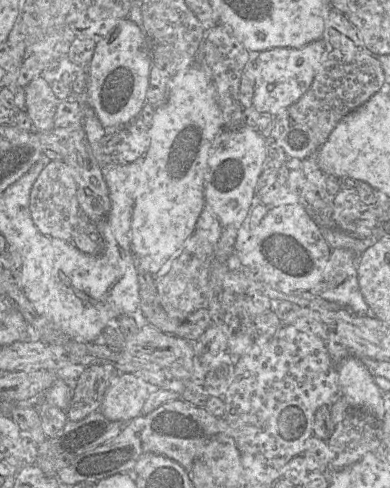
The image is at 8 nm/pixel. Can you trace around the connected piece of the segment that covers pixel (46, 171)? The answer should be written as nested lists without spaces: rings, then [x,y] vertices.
[[[49,161],[33,185],[30,196],[32,219],[39,231],[47,236],[72,242],[81,208],[78,199],[78,186],[73,171],[64,161]]]

